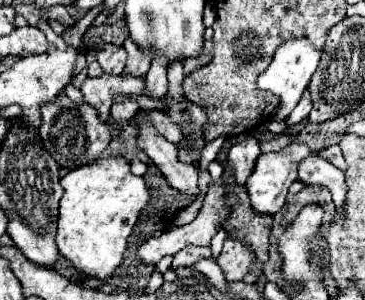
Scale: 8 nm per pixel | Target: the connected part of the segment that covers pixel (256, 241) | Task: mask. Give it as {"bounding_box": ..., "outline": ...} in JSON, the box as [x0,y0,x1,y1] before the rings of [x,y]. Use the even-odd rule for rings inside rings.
{"bounding_box":[223,188,273,284],"outline":[[[229,188],[229,200],[233,200],[233,212],[229,220],[225,220],[223,228],[227,236],[243,242],[255,252],[255,262],[249,270],[249,274],[243,278],[247,284],[255,284],[259,276],[263,274],[263,264],[267,262],[269,254],[269,234],[273,228],[273,218],[271,216],[257,216],[251,210],[249,196],[245,188]]]}

